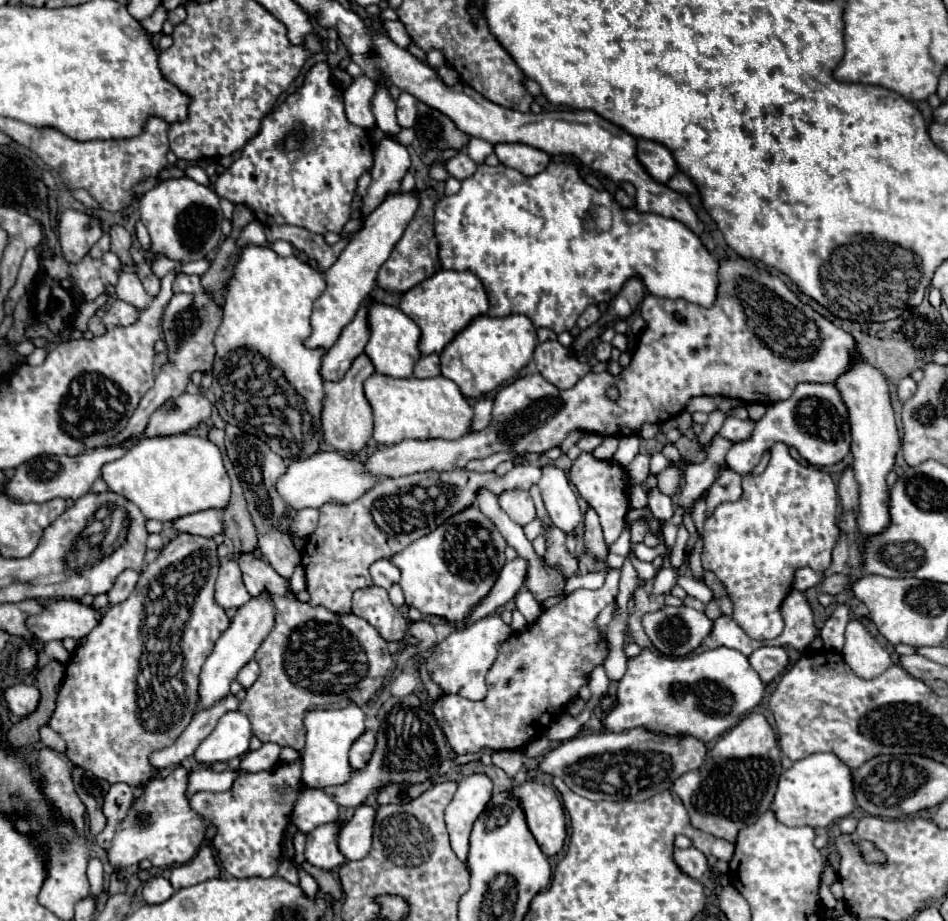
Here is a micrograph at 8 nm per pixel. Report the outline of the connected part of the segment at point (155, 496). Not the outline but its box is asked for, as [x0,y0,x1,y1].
[100,434,230,522]

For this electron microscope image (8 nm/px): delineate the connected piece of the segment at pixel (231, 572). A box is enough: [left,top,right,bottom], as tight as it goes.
[216,560,252,608]

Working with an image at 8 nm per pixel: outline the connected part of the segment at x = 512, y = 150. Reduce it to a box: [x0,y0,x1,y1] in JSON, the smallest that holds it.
[494,144,550,176]

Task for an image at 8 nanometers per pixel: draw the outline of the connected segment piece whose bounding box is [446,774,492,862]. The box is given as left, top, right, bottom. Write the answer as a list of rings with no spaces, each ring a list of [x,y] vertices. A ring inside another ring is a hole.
[[[470,774],[458,782],[458,790],[446,808],[446,826],[456,856],[466,862],[468,836],[474,820],[492,798],[492,780],[486,774]]]

